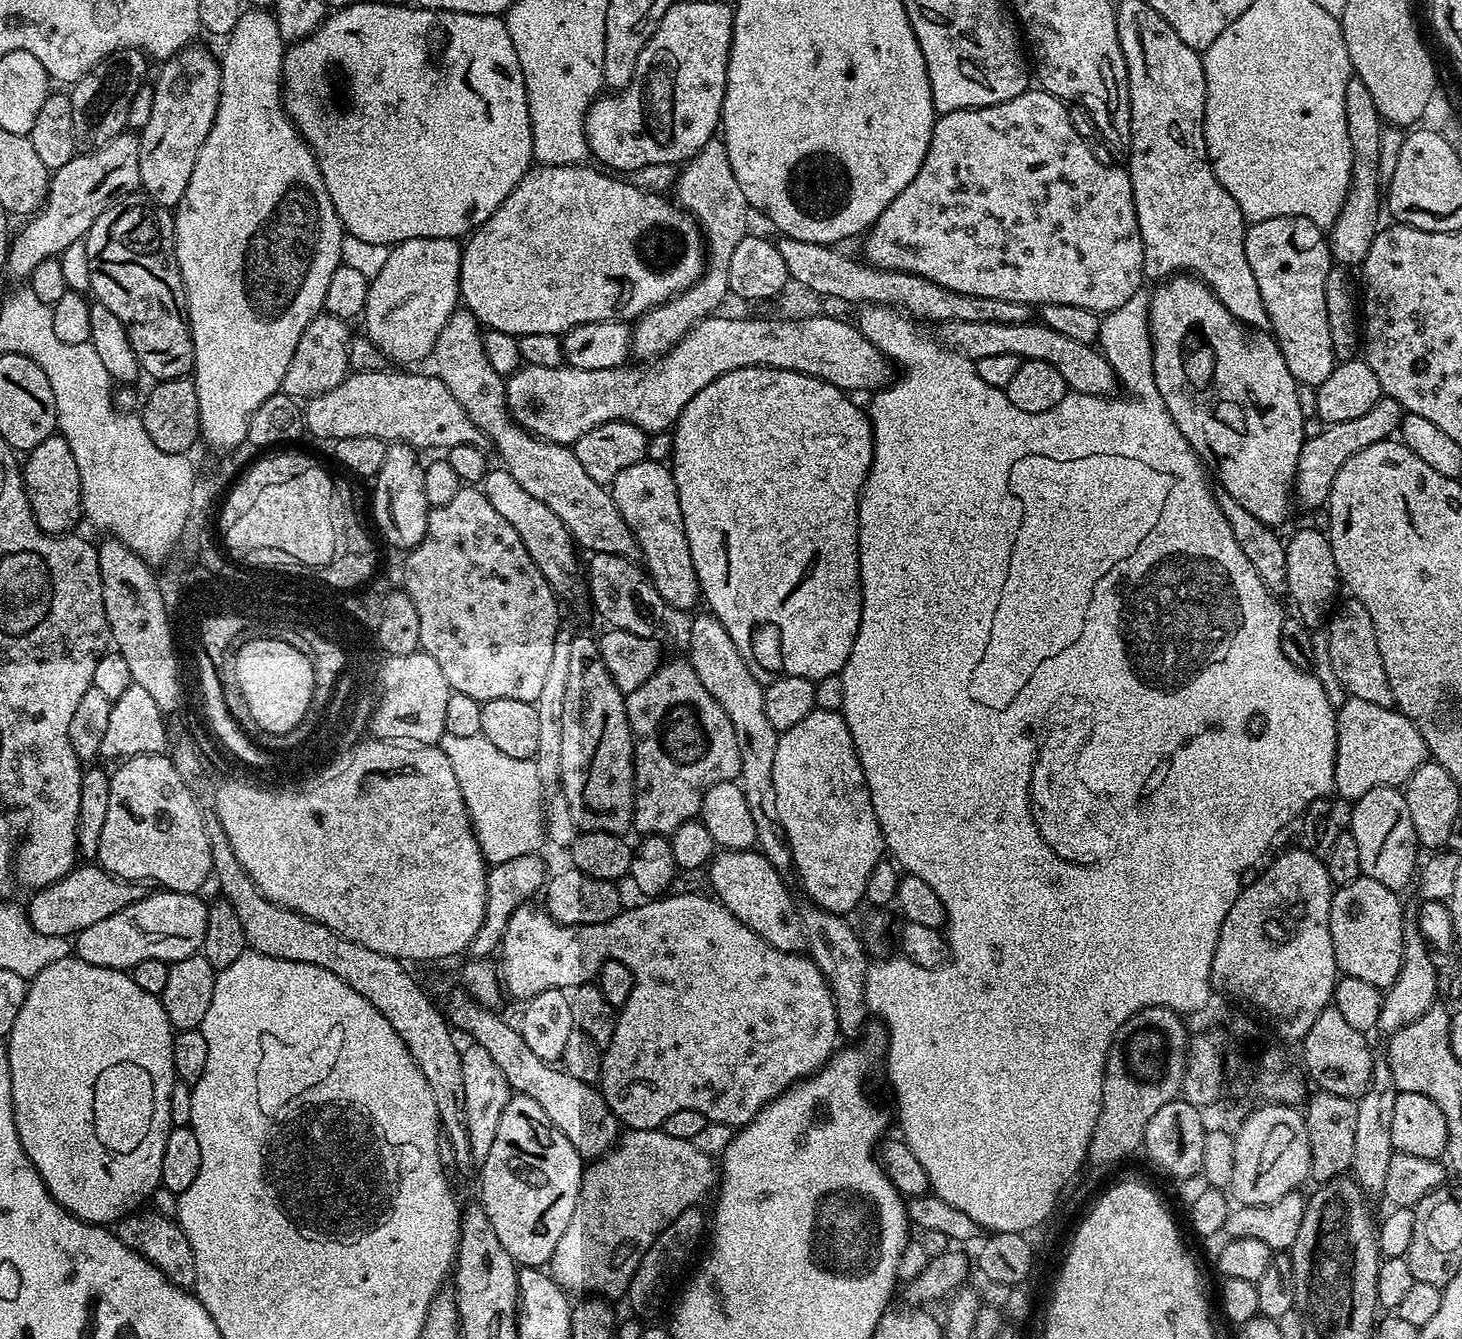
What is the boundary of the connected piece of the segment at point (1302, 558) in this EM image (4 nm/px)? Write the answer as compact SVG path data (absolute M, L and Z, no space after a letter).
M1302 528L1287 539L1285 548L1287 550L1285 587L1287 593L1292 596L1297 610L1295 613L1308 629L1323 627L1333 607L1336 590L1340 588L1339 572L1328 537L1321 529L1318 531L1314 528Z

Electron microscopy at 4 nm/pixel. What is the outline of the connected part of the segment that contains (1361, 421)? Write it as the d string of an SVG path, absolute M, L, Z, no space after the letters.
M1381 395L1378 403L1362 418L1350 418L1350 422L1327 425L1317 436L1309 435L1304 441L1294 481L1294 500L1304 508L1323 509L1328 502L1328 495L1334 486L1334 478L1338 478L1338 470L1358 450L1366 446L1374 446L1374 442L1389 439L1399 429L1402 419L1402 409L1398 401L1386 395Z

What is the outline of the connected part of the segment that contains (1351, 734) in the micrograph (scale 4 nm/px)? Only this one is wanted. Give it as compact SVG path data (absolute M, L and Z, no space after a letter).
M1362 698L1345 701L1336 713L1335 795L1355 802L1375 788L1407 784L1414 770L1430 756L1422 734L1395 707L1374 706L1374 702L1362 702Z

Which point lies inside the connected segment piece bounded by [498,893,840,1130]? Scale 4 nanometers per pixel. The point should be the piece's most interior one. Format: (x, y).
(725, 1023)

